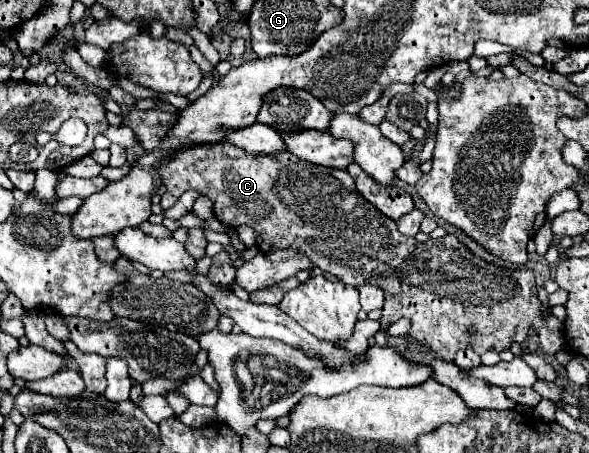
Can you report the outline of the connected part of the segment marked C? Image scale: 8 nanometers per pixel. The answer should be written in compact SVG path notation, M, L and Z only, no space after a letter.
M217 143L199 147L195 145L175 153L169 161L161 161L159 173L167 187L167 193L161 201L163 209L173 207L187 189L195 189L213 201L215 217L225 227L253 227L261 253L289 247L301 249L315 263L315 267L339 277L339 281L345 285L359 287L363 283L373 283L381 287L385 293L381 330L385 330L393 321L407 317L413 323L409 335L429 345L445 361L453 361L455 353L465 347L473 347L477 355L483 355L489 349L501 353L505 349L511 349L513 343L523 343L531 327L537 329L543 353L555 355L565 347L563 321L551 315L549 309L537 299L535 273L531 269L509 271L489 265L469 253L453 235L419 243L397 233L395 221L379 213L367 199L357 193L355 181L345 169L313 165L299 157L293 157L289 151L281 153L281 157L265 157L257 153L245 153L231 143Z

